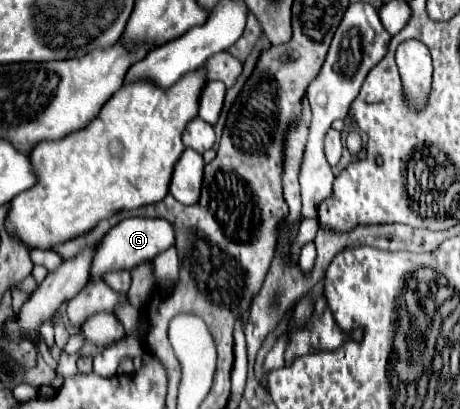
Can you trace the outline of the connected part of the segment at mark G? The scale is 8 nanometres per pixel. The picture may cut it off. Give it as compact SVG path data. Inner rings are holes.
M128 218L112 226L100 246L96 248L96 256L92 258L90 266L90 280L102 280L104 274L116 270L132 270L142 262L150 262L154 256L164 252L166 248L174 246L174 230L162 218Z

